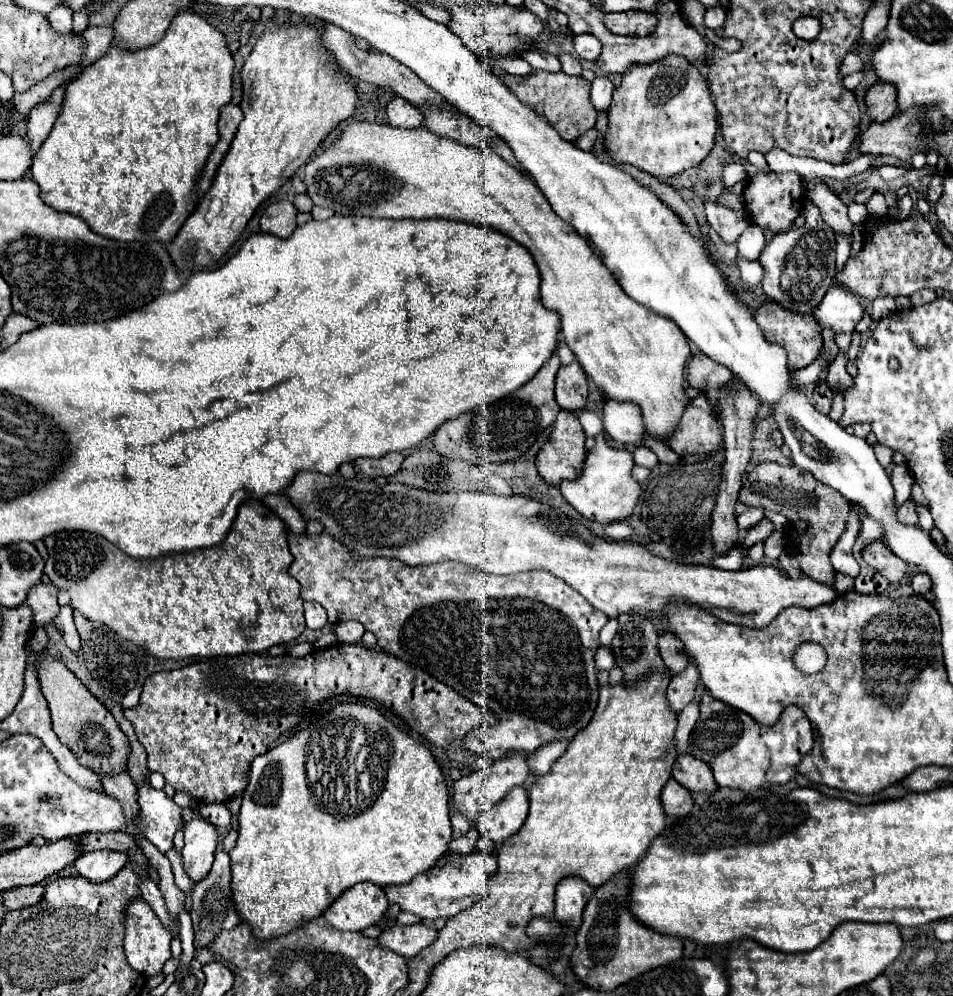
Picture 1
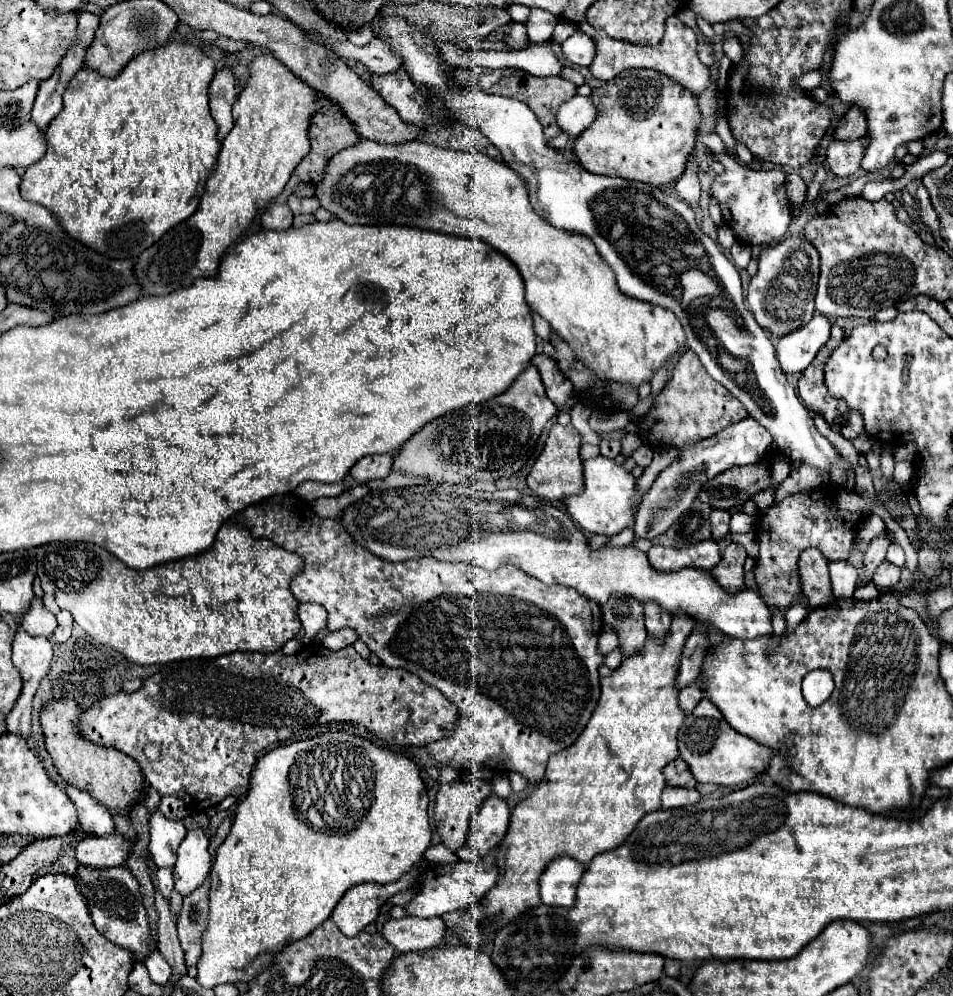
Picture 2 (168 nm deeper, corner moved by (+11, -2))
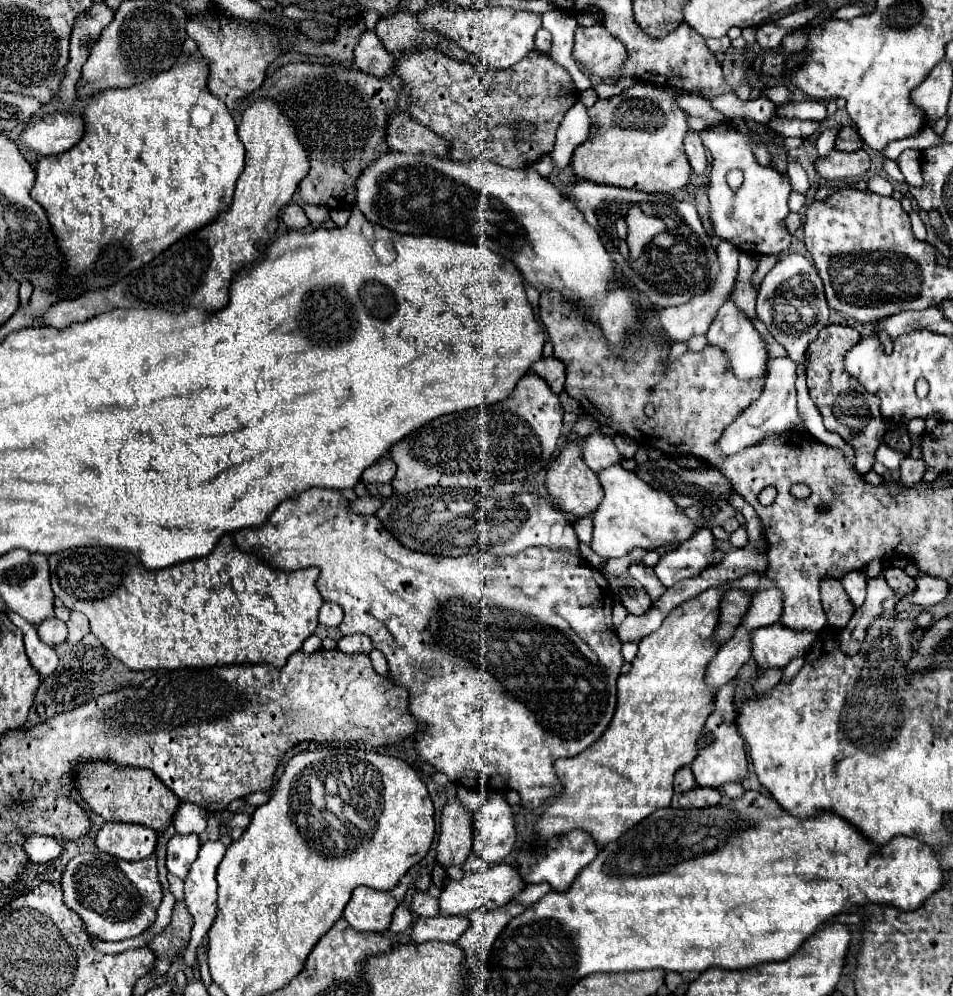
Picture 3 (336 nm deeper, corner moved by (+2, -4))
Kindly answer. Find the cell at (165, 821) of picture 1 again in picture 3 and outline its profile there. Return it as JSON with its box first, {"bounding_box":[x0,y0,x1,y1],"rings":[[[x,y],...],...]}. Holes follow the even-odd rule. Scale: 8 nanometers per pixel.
{"bounding_box":[166,833,200,879],"rings":[[[174,833],[168,841],[168,853],[166,853],[166,867],[172,875],[178,875],[180,879],[186,877],[190,865],[194,863],[200,849],[198,835],[180,835]]]}

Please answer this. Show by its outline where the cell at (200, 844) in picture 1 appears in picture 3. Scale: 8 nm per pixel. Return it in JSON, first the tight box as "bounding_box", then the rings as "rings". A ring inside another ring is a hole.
{"bounding_box":[184,841,226,980],"rings":[[[206,841],[200,845],[200,853],[198,859],[192,863],[188,877],[184,879],[184,893],[186,893],[186,907],[194,917],[194,927],[190,933],[190,941],[188,941],[187,949],[184,953],[185,964],[193,970],[195,979],[201,980],[199,969],[196,965],[196,949],[204,941],[214,917],[216,917],[216,867],[220,865],[222,857],[226,853],[226,847],[220,841]]]}

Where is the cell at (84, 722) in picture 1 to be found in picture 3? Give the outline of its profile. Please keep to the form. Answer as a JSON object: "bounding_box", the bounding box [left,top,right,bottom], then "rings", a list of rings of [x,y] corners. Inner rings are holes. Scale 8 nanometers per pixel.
{"bounding_box":[74,761,180,831],"rings":[[[86,761],[76,765],[74,783],[82,799],[92,807],[92,811],[106,821],[136,823],[152,827],[154,831],[166,829],[166,825],[172,821],[176,807],[180,805],[180,799],[170,789],[166,789],[166,785],[150,769],[122,767],[110,761]]]}

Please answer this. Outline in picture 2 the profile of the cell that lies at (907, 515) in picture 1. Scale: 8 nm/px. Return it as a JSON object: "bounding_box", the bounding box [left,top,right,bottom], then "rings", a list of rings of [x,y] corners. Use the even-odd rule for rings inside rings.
{"bounding_box":[863,533,891,581],"rings":[[[885,533],[885,535],[881,535],[881,537],[877,537],[877,539],[871,541],[871,545],[869,545],[869,549],[867,549],[865,557],[863,557],[863,565],[865,565],[863,579],[865,581],[871,581],[873,579],[873,573],[883,563],[889,545],[891,545],[891,535],[889,533]]]}

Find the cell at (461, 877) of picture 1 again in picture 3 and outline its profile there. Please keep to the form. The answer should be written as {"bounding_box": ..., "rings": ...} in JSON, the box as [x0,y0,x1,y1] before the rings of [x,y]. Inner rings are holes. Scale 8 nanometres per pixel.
{"bounding_box":[438,863,524,915],"rings":[[[506,863],[488,867],[488,869],[470,871],[470,873],[464,873],[464,877],[460,881],[448,881],[444,885],[442,895],[438,899],[440,901],[440,913],[442,915],[468,915],[480,907],[498,909],[498,907],[506,905],[506,901],[516,897],[522,891],[522,887],[524,887],[524,881],[522,881],[520,873]]]}

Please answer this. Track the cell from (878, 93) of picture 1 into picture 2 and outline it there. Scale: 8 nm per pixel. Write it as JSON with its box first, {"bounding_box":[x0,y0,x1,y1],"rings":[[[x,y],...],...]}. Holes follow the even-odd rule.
{"bounding_box":[833,107,867,141],"rings":[[[851,107],[847,111],[847,115],[839,121],[839,125],[835,127],[833,137],[837,141],[853,141],[859,137],[865,137],[867,131],[867,123],[865,123],[865,115],[861,115],[861,111],[857,111],[857,107]]]}

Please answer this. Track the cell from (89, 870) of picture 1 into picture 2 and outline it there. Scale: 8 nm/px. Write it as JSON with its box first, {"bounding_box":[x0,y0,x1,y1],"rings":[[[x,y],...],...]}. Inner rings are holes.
{"bounding_box":[75,831,133,867],"rings":[[[119,831],[115,835],[95,837],[87,835],[75,847],[77,861],[89,867],[117,867],[127,861],[133,845]]]}

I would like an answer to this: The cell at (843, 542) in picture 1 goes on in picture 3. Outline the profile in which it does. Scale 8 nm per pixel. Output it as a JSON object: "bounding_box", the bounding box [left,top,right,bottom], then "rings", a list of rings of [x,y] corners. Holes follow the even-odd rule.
{"bounding_box":[842,571,866,607],"rings":[[[864,571],[846,573],[842,583],[844,583],[844,589],[846,589],[850,601],[856,607],[860,607],[864,603],[864,597],[866,597],[866,575],[864,575]]]}

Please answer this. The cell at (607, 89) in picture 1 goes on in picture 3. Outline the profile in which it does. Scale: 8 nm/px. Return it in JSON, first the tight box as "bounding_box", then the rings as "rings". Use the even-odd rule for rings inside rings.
{"bounding_box":[552,101,592,169],"rings":[[[576,101],[574,107],[562,119],[556,133],[552,159],[558,169],[564,169],[570,163],[574,149],[590,137],[590,131],[592,131],[592,121],[590,121],[588,109],[580,101]]]}

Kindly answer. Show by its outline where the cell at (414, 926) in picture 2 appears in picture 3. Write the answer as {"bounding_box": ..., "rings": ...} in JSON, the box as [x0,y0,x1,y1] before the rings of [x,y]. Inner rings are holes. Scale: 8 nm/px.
{"bounding_box":[412,917,468,943],"rings":[[[418,917],[412,925],[412,941],[414,943],[428,943],[428,941],[442,941],[442,943],[456,943],[458,937],[468,929],[466,917]]]}

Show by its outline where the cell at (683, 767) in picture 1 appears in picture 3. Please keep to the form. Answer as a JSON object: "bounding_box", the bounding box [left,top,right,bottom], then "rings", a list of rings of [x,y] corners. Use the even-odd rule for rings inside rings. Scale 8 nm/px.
{"bounding_box":[674,767,698,793],"rings":[[[690,767],[678,769],[678,773],[674,775],[674,791],[682,793],[682,791],[690,791],[690,789],[694,789],[694,787],[698,787],[698,783],[694,781],[692,769],[690,769]]]}

